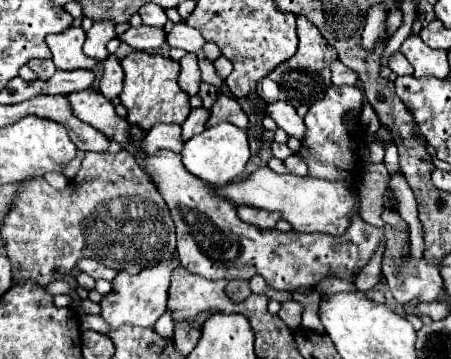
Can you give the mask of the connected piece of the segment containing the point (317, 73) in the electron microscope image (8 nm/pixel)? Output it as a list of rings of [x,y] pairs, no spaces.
[[[298,17],[298,39],[300,39],[300,45],[298,45],[296,55],[290,57],[288,61],[284,61],[282,65],[278,65],[272,73],[268,73],[258,83],[256,91],[266,103],[286,101],[294,107],[312,105],[314,101],[320,101],[324,97],[326,89],[332,85],[332,81],[330,81],[330,63],[336,61],[336,53],[306,17]]]

